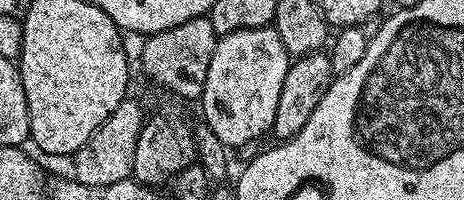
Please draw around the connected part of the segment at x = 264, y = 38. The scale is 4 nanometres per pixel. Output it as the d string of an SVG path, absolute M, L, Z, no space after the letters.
M273 25L221 36L214 46L212 61L208 61L208 81L204 81L200 100L206 118L204 126L212 129L227 149L241 149L258 141L273 128L280 89L284 89L291 62L292 56L284 49L284 41L280 41L280 33Z

